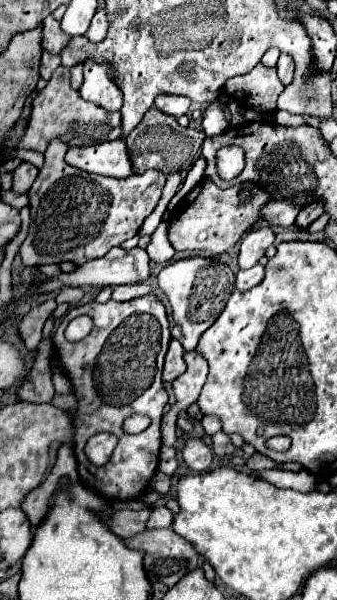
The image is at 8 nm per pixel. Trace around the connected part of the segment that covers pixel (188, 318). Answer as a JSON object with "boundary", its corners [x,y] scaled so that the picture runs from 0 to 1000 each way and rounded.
{"boundary":[[[576,427],[487,443],[469,457],[469,477],[499,493],[510,510],[510,527],[516,527],[510,563],[522,563],[546,577],[546,583],[564,587],[582,580],[593,560],[659,523],[682,490],[694,487],[694,453],[647,430]]]}

